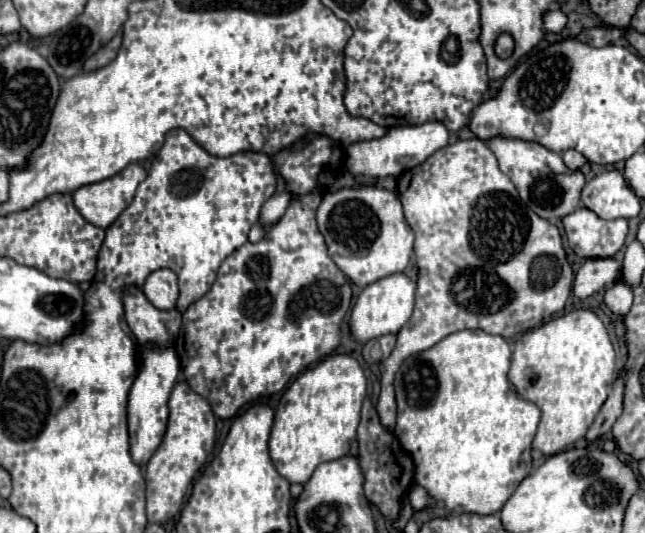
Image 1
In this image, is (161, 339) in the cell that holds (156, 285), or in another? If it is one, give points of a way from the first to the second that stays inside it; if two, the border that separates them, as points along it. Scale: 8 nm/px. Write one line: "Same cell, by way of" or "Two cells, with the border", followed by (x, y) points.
Two cells, with the border (142, 289), (147, 300), (155, 308), (159, 308), (159, 310), (176, 309)

